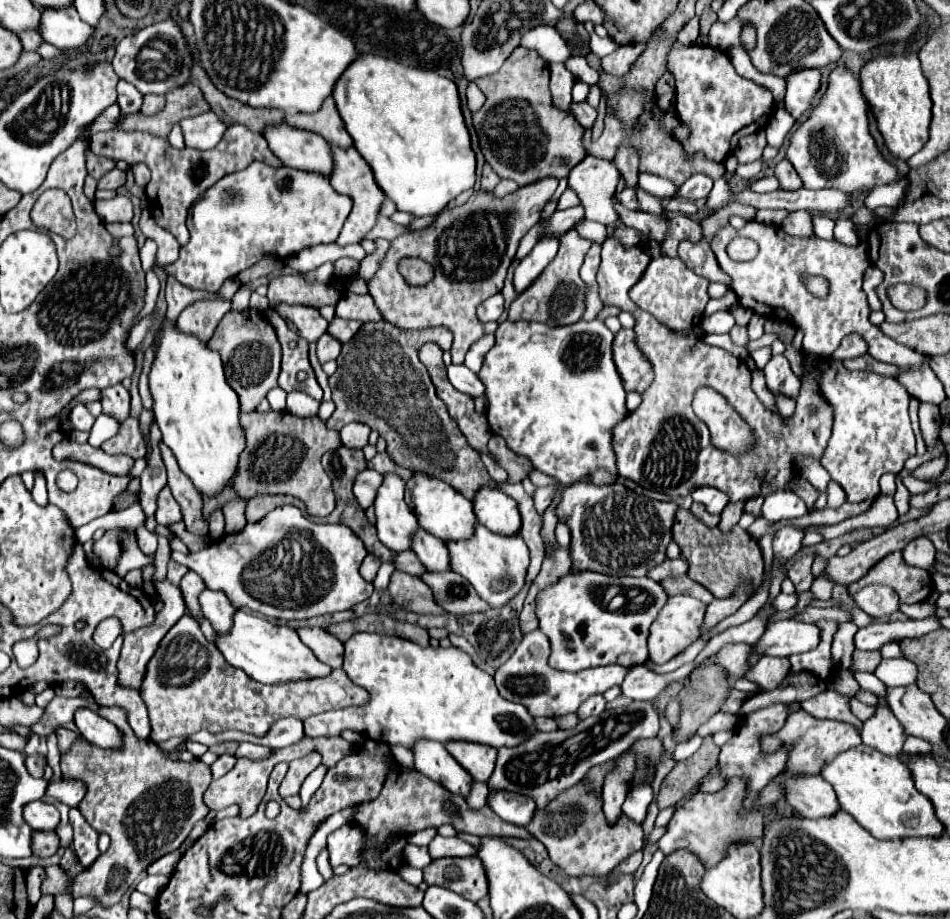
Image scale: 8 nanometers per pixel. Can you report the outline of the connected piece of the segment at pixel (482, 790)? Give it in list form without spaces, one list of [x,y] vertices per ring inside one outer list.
[[[473,783],[469,789],[469,797],[467,797],[471,809],[481,809],[487,805],[487,783]]]

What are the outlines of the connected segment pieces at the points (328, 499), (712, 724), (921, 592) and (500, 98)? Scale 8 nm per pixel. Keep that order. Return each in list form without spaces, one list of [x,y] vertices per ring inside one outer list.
[[[251,411],[241,415],[241,427],[245,431],[245,451],[239,455],[237,471],[231,479],[231,487],[241,499],[255,495],[293,495],[301,499],[307,513],[313,517],[327,517],[335,509],[335,495],[331,481],[321,467],[323,453],[341,447],[339,431],[327,429],[319,417],[297,417],[287,411]]]
[[[715,713],[709,721],[705,721],[697,729],[697,735],[699,737],[707,737],[707,735],[717,733],[721,729],[735,729],[737,723],[741,723],[741,717],[737,717],[737,715],[731,715],[731,713]]]
[[[901,551],[889,553],[883,557],[865,577],[847,585],[851,593],[867,587],[867,585],[889,585],[899,595],[901,603],[921,603],[933,593],[933,581],[929,581],[929,573],[921,573],[921,569],[913,569],[905,565]]]
[[[517,47],[495,75],[483,77],[475,83],[485,93],[487,101],[479,111],[473,113],[473,127],[477,131],[479,147],[485,161],[501,179],[513,179],[519,187],[531,185],[545,177],[563,179],[579,161],[583,161],[583,157],[587,155],[583,147],[585,129],[575,121],[573,115],[565,117],[565,113],[557,113],[557,109],[553,109],[549,97],[549,65],[545,59],[539,57],[537,51]]]

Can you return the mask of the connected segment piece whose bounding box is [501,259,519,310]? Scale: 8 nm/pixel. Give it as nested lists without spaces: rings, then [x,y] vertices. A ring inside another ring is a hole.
[[[514,259],[512,264],[510,265],[506,279],[504,281],[503,289],[501,290],[501,294],[504,297],[504,308],[508,310],[511,303],[517,298],[518,294],[515,292],[513,286],[513,275],[516,266],[519,264],[519,260]]]

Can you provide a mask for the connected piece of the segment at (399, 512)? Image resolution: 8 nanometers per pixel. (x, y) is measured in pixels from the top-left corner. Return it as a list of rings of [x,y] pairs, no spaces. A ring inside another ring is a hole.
[[[383,473],[383,483],[373,503],[379,541],[393,553],[409,549],[409,537],[413,537],[413,529],[419,529],[417,517],[403,501],[403,489],[405,481],[397,473]]]

